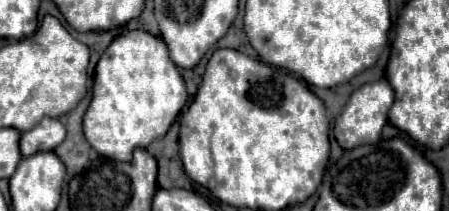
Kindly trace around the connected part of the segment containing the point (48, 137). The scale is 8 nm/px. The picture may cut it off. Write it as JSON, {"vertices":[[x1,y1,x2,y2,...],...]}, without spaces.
{"vertices":[[43,117,41,123,21,133,21,153,29,157,39,151,53,151,65,139,65,127,59,119]]}

